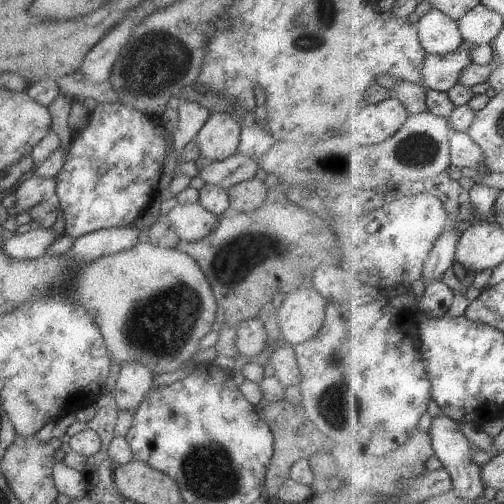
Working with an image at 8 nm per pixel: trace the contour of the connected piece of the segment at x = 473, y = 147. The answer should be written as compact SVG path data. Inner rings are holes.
M456 131L452 138L453 164L457 168L478 169L479 165L486 165L484 148L472 138L469 132Z

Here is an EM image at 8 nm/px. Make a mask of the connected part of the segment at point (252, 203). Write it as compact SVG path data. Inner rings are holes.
M258 178L240 182L227 190L230 207L238 212L254 212L265 204L268 190L265 182Z

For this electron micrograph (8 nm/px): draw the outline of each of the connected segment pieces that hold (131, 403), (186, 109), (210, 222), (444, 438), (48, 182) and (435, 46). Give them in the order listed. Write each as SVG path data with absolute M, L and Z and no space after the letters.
M124 362L117 374L116 389L113 391L119 410L136 412L140 402L153 386L154 374L146 364Z
M180 101L177 108L179 113L178 128L173 134L173 146L180 156L180 148L185 148L194 138L202 126L209 120L211 111L197 101Z
M200 203L177 204L162 217L176 232L180 242L198 242L216 228L219 216Z
M442 413L434 419L430 432L434 436L437 456L454 478L456 492L466 500L474 501L484 495L483 466L474 462L472 442L462 432L458 421Z
M32 176L20 184L16 191L16 206L8 210L8 214L15 218L18 214L30 210L32 206L42 200L54 200L56 198L56 179Z
M432 9L418 22L419 36L430 55L448 56L466 44L460 24L442 10Z

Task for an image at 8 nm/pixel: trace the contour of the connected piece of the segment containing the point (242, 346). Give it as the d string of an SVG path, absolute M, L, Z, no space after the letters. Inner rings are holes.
M257 319L244 320L236 329L236 350L247 357L257 357L268 345L264 324Z

